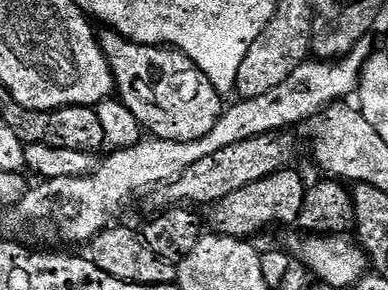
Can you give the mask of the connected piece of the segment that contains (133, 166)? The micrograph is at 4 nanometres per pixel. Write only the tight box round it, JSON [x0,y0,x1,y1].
[18,42,372,245]

